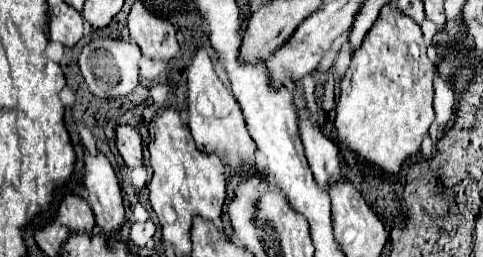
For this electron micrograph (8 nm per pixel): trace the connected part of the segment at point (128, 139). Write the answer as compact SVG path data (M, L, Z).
M119 125L115 133L117 133L115 143L125 165L127 167L143 165L143 145L141 145L141 135L137 135L137 129L133 125Z

